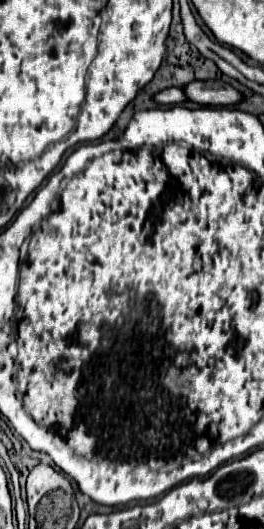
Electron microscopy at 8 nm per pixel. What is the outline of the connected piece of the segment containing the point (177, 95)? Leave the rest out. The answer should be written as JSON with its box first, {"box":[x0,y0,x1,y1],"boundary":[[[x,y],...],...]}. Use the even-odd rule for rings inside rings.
{"box":[154,88,188,104],"boundary":[[[168,88],[168,90],[158,92],[158,94],[154,96],[154,100],[160,102],[160,104],[182,104],[182,102],[186,102],[188,98],[186,98],[186,94],[182,92],[182,88]]]}

